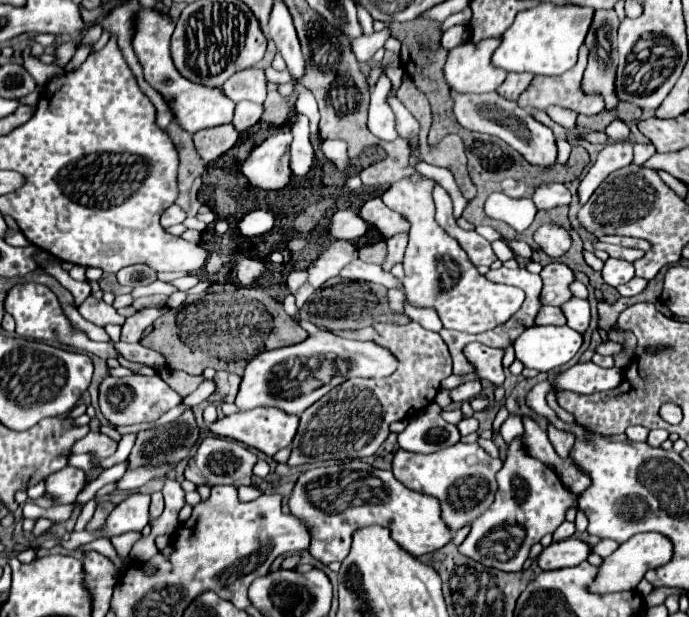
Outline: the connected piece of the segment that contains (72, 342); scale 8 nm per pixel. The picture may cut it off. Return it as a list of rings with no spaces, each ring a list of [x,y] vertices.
[[[38,282],[14,284],[10,290],[6,290],[4,310],[16,320],[16,334],[20,338],[36,340],[36,342],[58,342],[62,346],[72,346],[72,348],[78,348],[78,350],[86,350],[88,354],[96,354],[96,356],[100,356],[104,360],[118,356],[118,352],[110,344],[94,342],[82,330],[74,328],[72,322],[68,320],[68,316],[64,314],[56,294],[44,284],[38,284]]]

